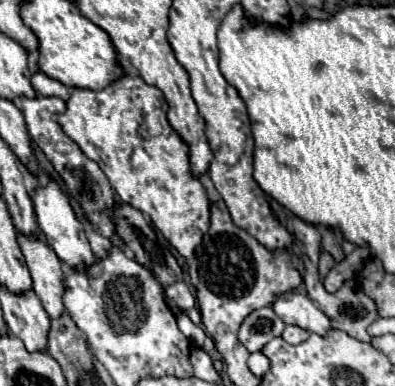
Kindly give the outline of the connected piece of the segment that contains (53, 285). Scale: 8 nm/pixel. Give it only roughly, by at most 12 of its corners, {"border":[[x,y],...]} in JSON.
{"border":[[17,235],[33,291],[51,319],[65,313],[65,273],[41,237]]}

